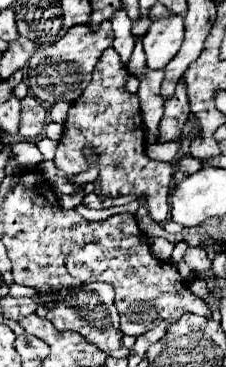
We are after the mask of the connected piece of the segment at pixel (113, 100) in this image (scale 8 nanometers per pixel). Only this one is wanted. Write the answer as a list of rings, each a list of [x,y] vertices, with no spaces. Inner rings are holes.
[[[113,47],[103,52],[87,90],[69,108],[65,132],[59,140],[53,162],[59,170],[65,172],[67,178],[73,178],[87,170],[87,154],[99,156],[99,176],[95,180],[93,192],[101,198],[127,194],[147,196],[149,216],[161,224],[167,220],[169,214],[167,198],[175,166],[169,162],[153,162],[145,158],[145,128],[139,112],[139,98],[127,92],[127,70],[122,67],[120,56]],[[87,148],[89,152],[85,152]]]

